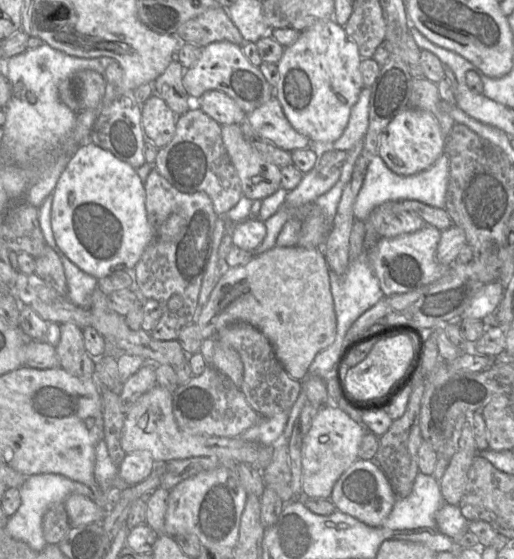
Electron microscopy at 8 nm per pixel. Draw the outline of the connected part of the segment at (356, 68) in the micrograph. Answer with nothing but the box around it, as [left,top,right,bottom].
[275,18,365,148]

